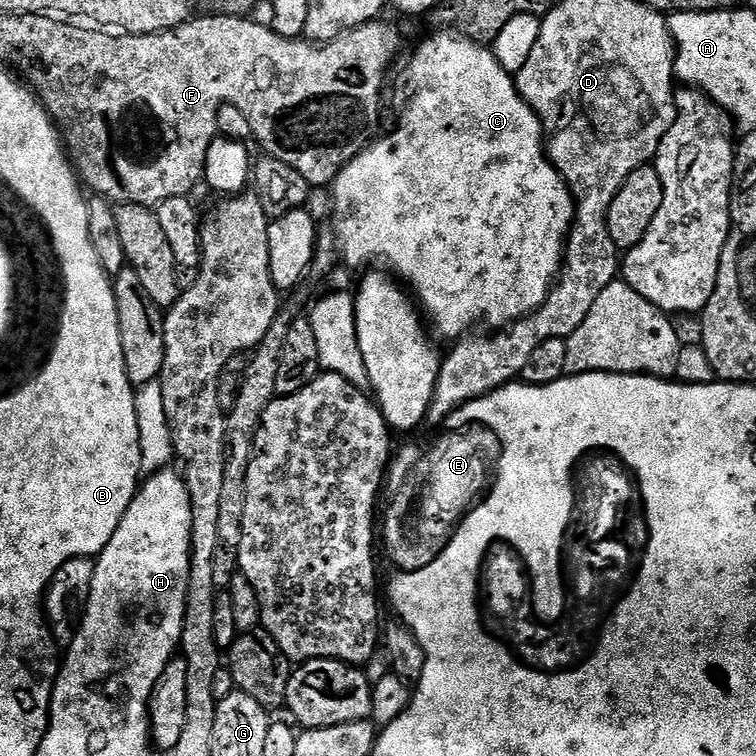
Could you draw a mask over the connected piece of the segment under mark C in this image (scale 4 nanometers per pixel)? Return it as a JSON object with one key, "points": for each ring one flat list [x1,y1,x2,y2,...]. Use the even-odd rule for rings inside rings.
{"points":[[440,30,437,36,422,41,420,49,412,56,412,88,416,93,409,98,396,129,389,136,384,136,381,140,373,139,361,148,360,153,341,168,330,185,332,212,336,215,334,235,339,259,343,263,345,260,352,268,367,269,371,260,376,263,373,265,387,266,391,275,399,278,410,289,430,324,432,319,431,327,434,332,436,327,437,332,435,335,445,336,448,342,455,342,471,333,472,324,484,323,488,327,485,329,503,330,523,316,538,311,552,292,552,285,556,283,564,262,564,250,568,232,572,229,572,219,576,217,576,200,568,189,568,183,548,161,546,137,540,119,536,117,534,109,520,97,513,73,500,65,491,47,457,38,451,31]]}

